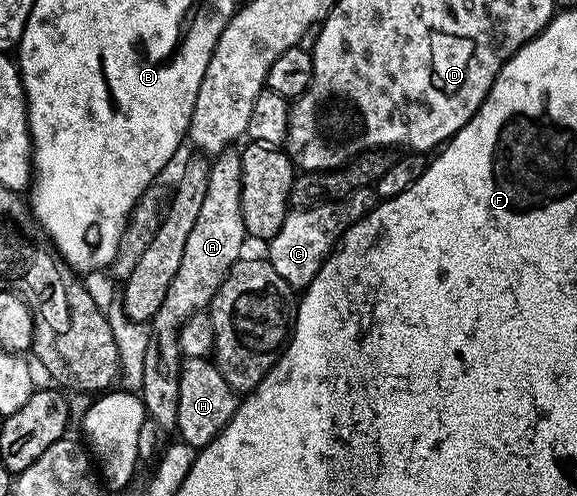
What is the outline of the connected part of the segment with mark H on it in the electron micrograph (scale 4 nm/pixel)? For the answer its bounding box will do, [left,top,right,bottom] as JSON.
[176,358,238,449]

